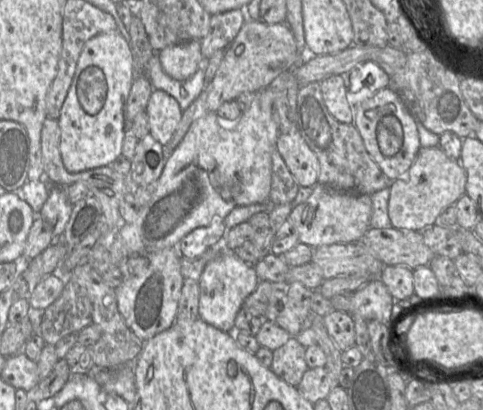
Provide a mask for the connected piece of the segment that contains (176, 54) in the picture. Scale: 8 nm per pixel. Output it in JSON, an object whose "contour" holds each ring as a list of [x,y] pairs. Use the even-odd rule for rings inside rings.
{"contour":[[[200,40],[170,45],[156,54],[164,72],[178,81],[191,77],[204,62]]]}

